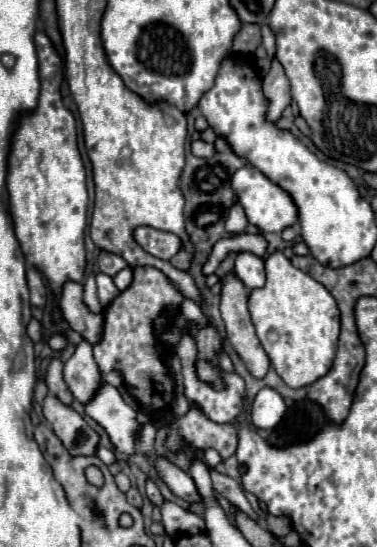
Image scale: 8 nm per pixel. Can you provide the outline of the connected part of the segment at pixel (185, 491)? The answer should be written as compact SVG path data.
M153 457L153 463L155 463L159 475L163 477L163 481L169 485L169 489L177 497L181 497L189 503L201 503L203 501L199 491L197 491L197 485L193 483L193 479L185 471L181 471L177 465L173 465L165 457Z

